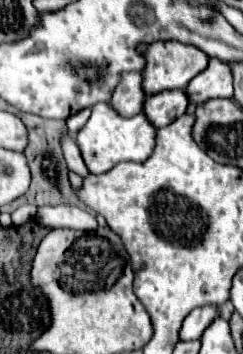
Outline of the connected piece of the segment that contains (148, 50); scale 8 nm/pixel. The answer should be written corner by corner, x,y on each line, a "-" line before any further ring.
176,40
154,42
150,46
142,44
142,48
138,50
142,52
142,56
146,56
146,68
142,70
142,90
146,96
152,96
154,92
164,92
164,90
184,90
186,84
196,74
200,74
208,64
208,54
204,54
202,50
190,44
182,44

